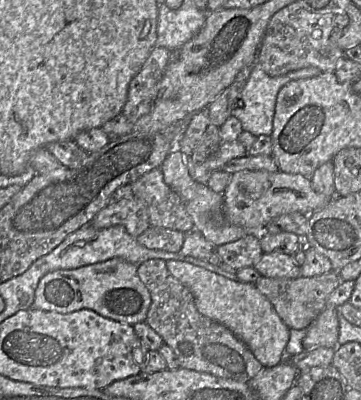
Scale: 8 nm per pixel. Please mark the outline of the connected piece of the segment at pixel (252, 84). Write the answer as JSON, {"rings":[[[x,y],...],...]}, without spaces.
{"rings":[[[256,61],[248,80],[240,92],[239,98],[232,108],[232,115],[240,120],[243,130],[252,133],[256,137],[260,135],[270,136],[273,129],[274,110],[279,90],[290,81],[312,78],[320,73],[321,71],[316,67],[305,67],[281,76],[270,76],[263,70],[261,64]]]}

